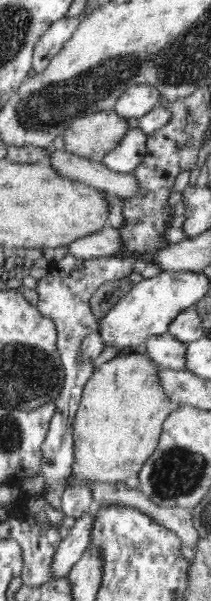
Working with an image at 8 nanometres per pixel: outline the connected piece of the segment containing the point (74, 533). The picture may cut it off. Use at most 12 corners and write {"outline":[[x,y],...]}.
{"outline":[[94,509],[77,519],[51,565],[67,577],[91,544]]}

